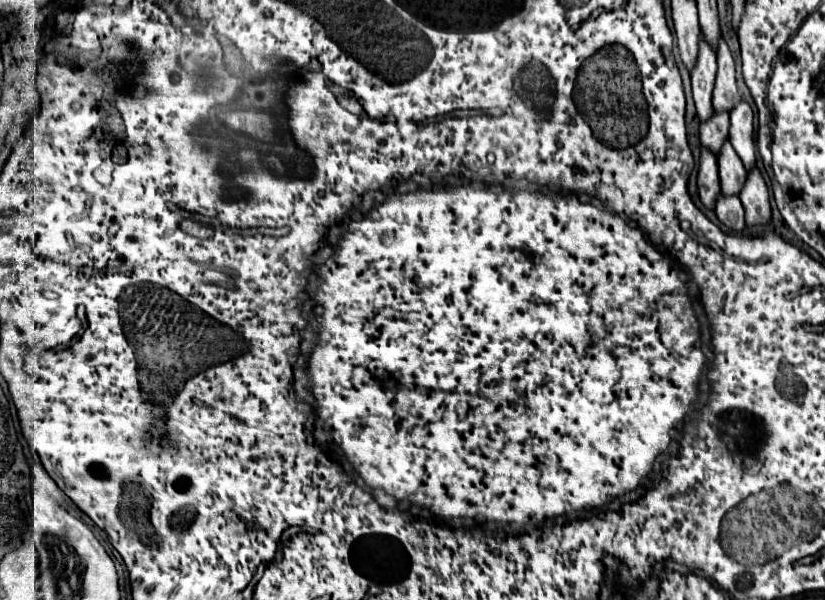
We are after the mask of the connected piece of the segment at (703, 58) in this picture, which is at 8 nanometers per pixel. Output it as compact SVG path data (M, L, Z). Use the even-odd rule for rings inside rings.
M700 37L698 59L690 75L692 75L692 91L694 91L694 103L696 103L698 117L700 119L710 117L710 113L714 113L712 89L714 89L714 77L716 77L716 53L704 37Z

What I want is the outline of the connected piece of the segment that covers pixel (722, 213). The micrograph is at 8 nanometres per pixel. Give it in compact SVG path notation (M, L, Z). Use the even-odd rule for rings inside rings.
M720 193L714 211L716 211L718 219L726 227L736 229L736 231L744 229L744 207L742 207L738 195L724 195L724 193Z

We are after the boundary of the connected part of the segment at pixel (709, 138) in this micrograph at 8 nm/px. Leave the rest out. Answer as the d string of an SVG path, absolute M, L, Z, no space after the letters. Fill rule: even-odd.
M716 111L710 119L700 123L700 141L712 153L718 153L718 145L728 137L728 111Z

